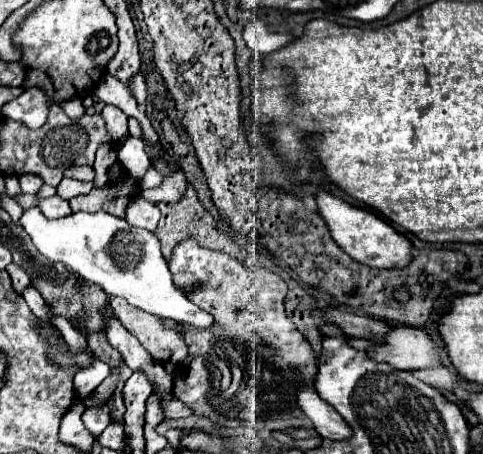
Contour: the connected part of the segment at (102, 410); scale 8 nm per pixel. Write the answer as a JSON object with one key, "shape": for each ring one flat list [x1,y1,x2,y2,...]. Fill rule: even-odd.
{"shape":[[107,404,87,408,85,414,83,414,83,422,85,422,87,430,89,430,93,436,101,434,101,432,109,426,109,422,111,422,111,408,109,408]]}

